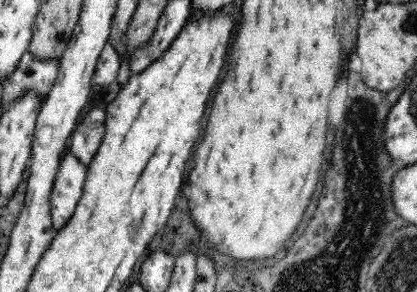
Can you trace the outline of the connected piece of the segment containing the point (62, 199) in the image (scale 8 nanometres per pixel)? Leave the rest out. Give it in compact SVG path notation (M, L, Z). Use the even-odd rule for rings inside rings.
M71 152L58 165L51 193L51 218L54 229L60 230L70 217L82 197L88 168Z

